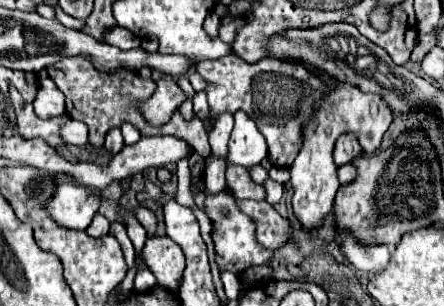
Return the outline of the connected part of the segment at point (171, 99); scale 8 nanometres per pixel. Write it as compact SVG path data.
M171 77L159 79L157 91L141 107L143 117L151 125L163 125L163 123L167 123L167 119L175 111L175 107L179 107L185 99L187 99L187 95L179 89L179 85Z

